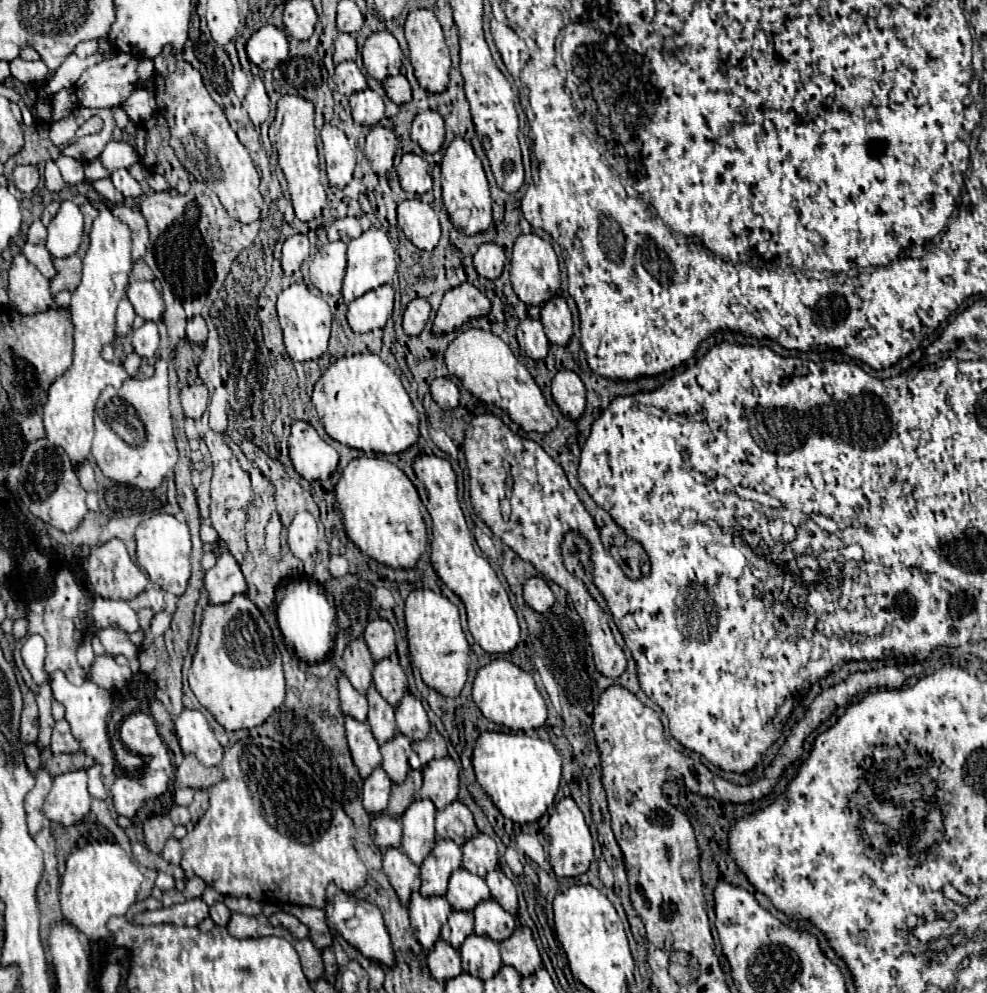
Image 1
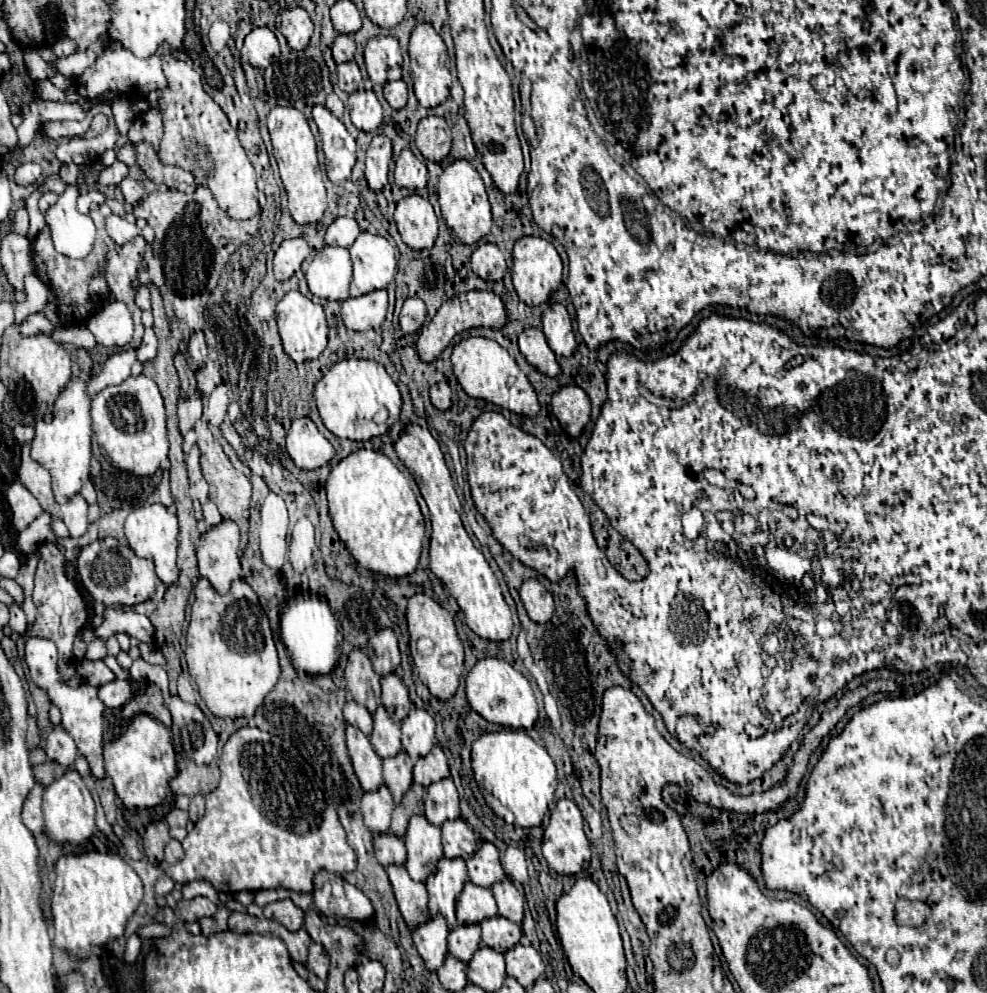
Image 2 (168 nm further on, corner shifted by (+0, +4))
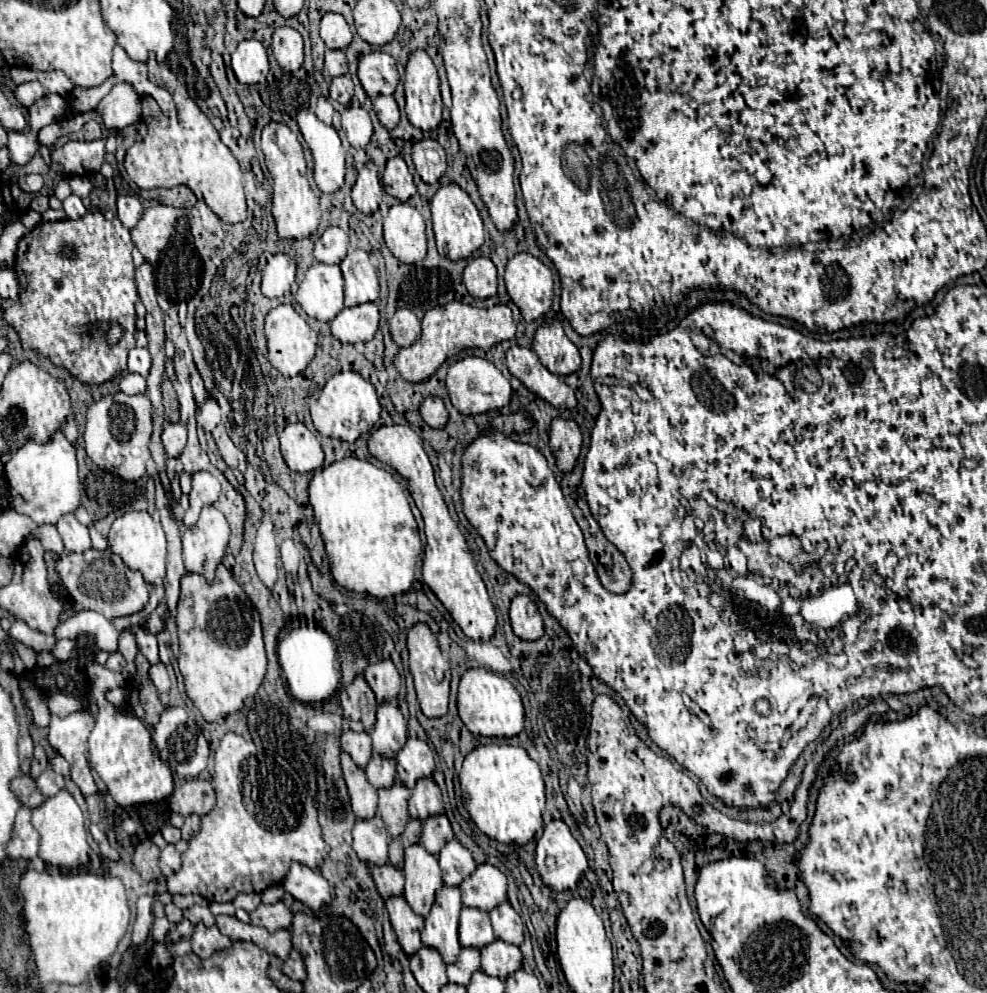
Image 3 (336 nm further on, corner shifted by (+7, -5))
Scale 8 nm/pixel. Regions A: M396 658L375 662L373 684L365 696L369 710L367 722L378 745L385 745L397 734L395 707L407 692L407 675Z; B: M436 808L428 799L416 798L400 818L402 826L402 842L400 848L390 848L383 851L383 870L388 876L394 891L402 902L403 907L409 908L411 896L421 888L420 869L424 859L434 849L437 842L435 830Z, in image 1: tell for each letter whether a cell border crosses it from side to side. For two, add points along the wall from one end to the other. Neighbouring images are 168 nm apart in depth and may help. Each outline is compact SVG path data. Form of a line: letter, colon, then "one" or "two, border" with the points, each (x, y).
A: two, border (373, 684), (377, 692), (394, 708)
B: two, border (399, 848), (413, 864), (420, 867)

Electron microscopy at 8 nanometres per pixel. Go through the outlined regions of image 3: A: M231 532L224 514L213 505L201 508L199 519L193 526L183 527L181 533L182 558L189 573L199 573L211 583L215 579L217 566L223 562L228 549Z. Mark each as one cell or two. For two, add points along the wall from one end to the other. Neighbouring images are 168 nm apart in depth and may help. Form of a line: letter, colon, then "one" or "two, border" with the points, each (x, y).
A: one

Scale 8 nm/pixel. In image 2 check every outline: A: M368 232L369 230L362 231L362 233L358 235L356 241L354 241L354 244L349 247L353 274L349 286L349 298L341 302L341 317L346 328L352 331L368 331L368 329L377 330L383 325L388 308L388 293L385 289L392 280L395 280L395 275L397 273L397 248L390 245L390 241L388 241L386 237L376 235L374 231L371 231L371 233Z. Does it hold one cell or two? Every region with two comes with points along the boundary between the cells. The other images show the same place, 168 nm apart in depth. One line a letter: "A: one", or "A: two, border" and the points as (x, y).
A: two, border (384, 289), (378, 288), (375, 291), (366, 292), (360, 296), (349, 297)

